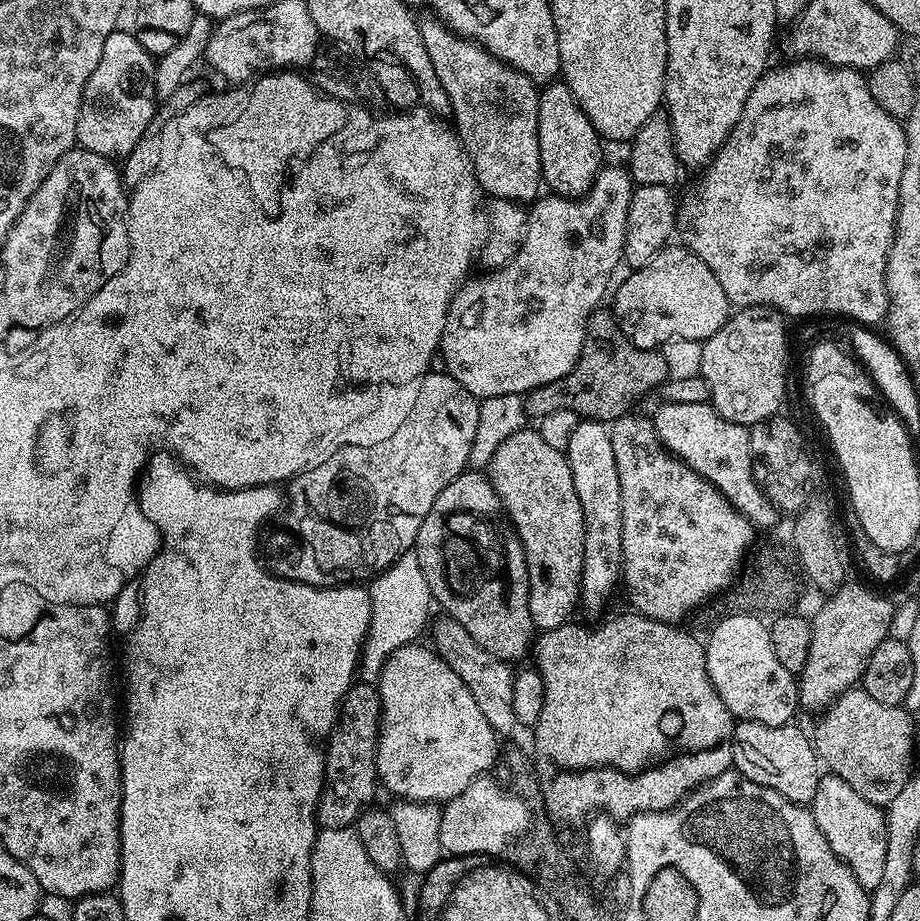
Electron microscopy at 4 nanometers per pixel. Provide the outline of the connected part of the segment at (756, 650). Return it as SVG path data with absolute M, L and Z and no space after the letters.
M744 610L733 611L733 616L724 616L712 628L712 633L709 634L708 640L704 644L704 653L706 654L706 671L710 682L714 686L714 690L718 690L718 698L722 698L722 702L726 702L726 710L730 710L730 714L737 720L753 720L754 722L762 722L766 726L782 726L783 724L793 723L792 715L798 712L798 680L797 677L790 671L782 667L782 662L778 662L778 657L774 655L774 646L770 642L770 630L765 621L760 621L761 617L756 614L749 614Z

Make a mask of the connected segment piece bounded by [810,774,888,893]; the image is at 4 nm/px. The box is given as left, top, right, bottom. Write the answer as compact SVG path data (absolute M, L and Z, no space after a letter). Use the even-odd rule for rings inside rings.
M831 774L821 775L818 790L814 794L810 811L818 830L830 842L830 850L851 870L854 878L869 893L882 882L882 869L886 867L886 822L885 809L874 802L866 802L850 782Z

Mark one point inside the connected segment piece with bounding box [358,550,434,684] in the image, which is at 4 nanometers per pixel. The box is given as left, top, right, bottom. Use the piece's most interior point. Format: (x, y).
(401, 598)

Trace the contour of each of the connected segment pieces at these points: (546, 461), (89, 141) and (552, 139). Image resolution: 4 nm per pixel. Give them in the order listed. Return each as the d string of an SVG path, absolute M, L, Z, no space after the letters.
M525 426L494 451L490 479L526 554L530 618L540 630L569 623L580 599L584 523L567 455L542 442L535 427Z
M131 31L112 32L110 38L106 38L106 46L102 46L102 58L98 58L98 66L94 66L94 74L90 74L84 87L82 106L78 114L77 145L86 149L87 152L107 156L113 162L128 156L130 150L134 150L138 146L138 142L144 139L147 127L156 117L158 101L154 90L155 69L154 57L136 41L135 35Z
M549 82L539 89L538 150L540 175L549 193L579 198L590 190L600 172L600 144L602 137L594 130L590 118L578 106L574 94L562 82Z

